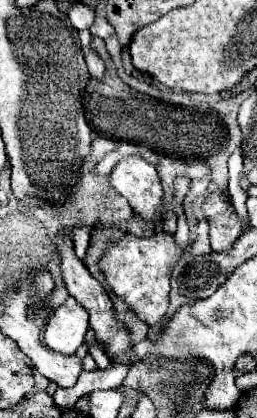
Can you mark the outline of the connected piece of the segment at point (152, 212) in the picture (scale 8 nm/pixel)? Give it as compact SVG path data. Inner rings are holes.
M137 155L125 157L115 165L111 173L111 185L145 221L157 223L159 215L165 211L163 187L157 169Z

